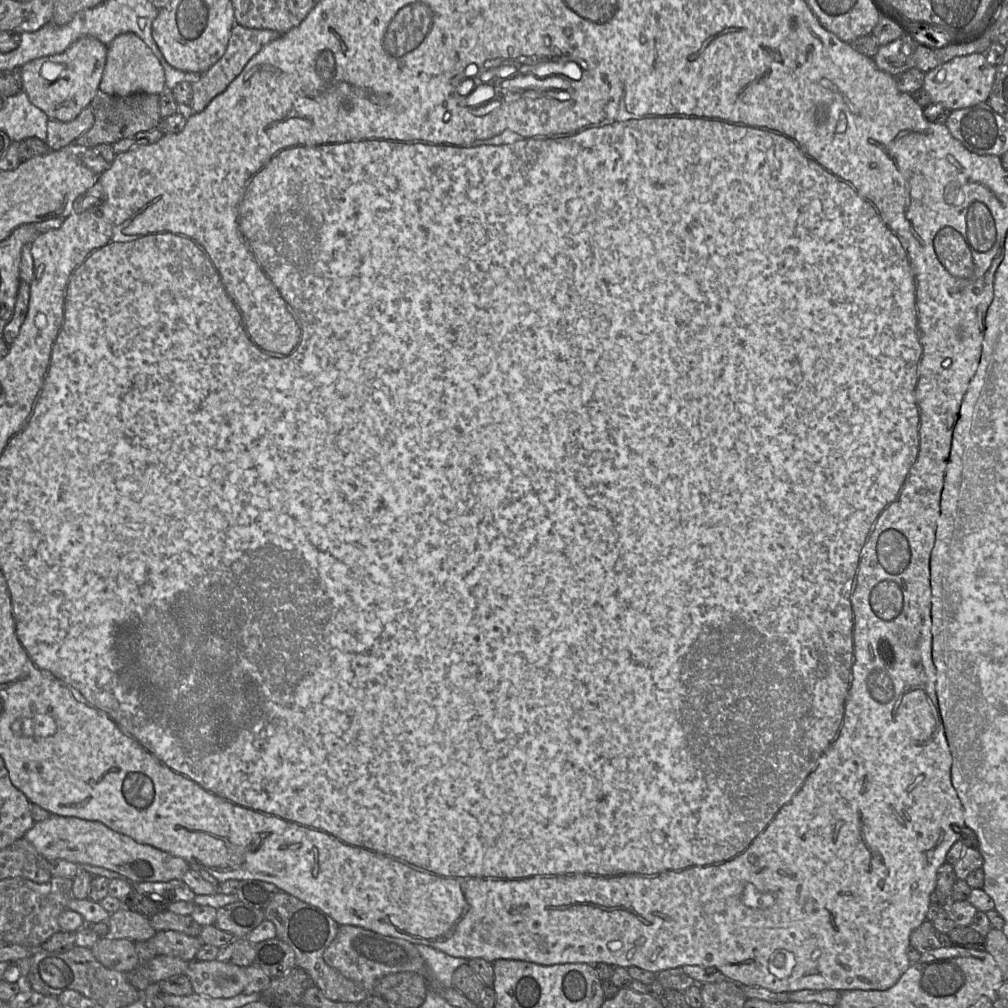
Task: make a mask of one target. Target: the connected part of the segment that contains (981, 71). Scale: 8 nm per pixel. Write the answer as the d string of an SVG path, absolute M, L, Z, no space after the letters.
M972 53L955 57L924 74L922 88L928 93L931 103L940 103L949 110L956 110L986 102L991 94L996 74L996 66L987 61L985 53Z

